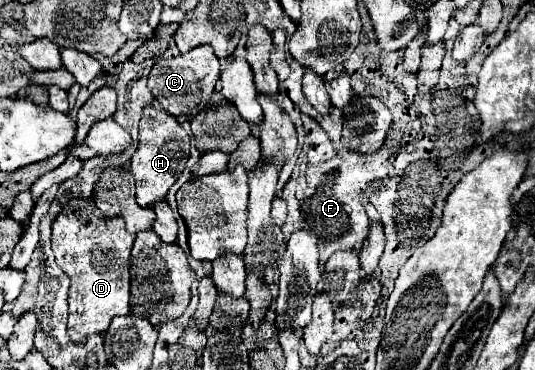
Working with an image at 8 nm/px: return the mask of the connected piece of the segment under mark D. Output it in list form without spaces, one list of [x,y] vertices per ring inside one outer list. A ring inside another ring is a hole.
[[[71,198],[53,220],[55,262],[71,278],[67,332],[73,342],[83,342],[95,332],[105,332],[113,316],[129,314],[129,254],[133,236],[125,230],[121,216],[107,218],[99,208],[83,198]]]

